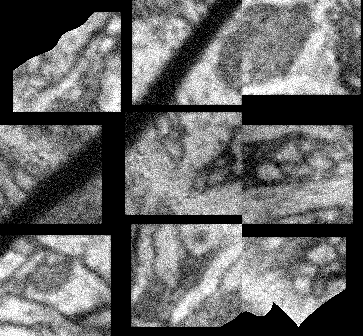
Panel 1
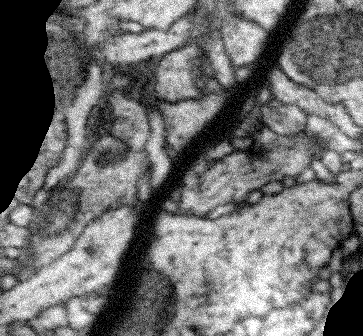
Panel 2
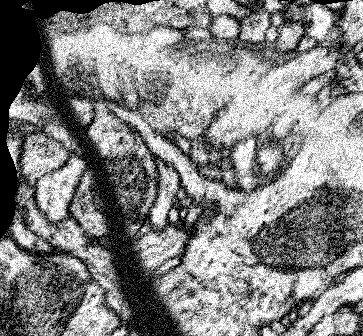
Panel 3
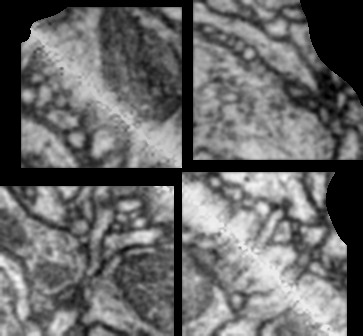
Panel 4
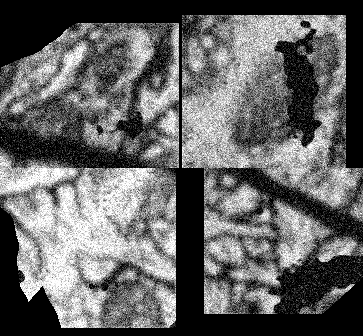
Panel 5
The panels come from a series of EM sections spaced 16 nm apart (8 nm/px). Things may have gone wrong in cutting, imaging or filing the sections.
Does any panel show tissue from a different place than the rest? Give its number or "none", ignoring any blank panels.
none

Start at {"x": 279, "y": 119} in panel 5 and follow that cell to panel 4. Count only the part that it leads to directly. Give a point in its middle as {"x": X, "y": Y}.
{"x": 167, "y": 95}

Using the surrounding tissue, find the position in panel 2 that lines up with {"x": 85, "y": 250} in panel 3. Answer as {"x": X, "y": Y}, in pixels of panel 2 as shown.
{"x": 276, "y": 79}

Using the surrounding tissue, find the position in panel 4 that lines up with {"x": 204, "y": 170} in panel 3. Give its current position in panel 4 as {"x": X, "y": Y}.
{"x": 90, "y": 216}

